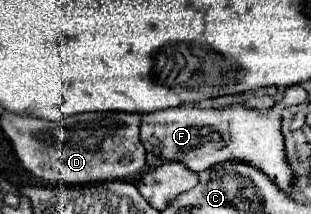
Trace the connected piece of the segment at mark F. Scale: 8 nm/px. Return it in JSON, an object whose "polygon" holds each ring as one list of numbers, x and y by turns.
{"polygon":[[281,103,269,113,261,113,245,107,227,109,199,109,191,105,161,109,141,115,141,141,161,149,167,161,183,161,191,171,201,173,225,161,243,161,269,179,275,181,279,191,287,193,293,181,293,169,287,163,285,141,281,133]]}

